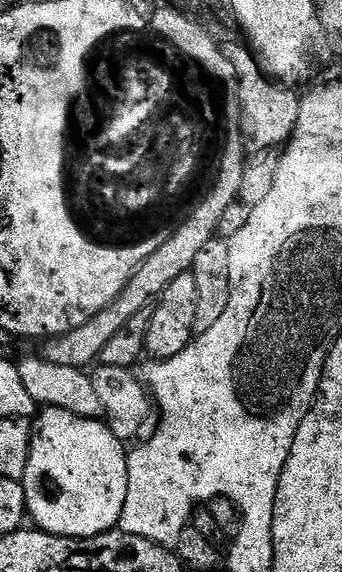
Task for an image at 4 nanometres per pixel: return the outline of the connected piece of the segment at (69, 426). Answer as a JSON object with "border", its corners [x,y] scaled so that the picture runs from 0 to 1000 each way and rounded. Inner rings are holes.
{"border":[[[132,710],[102,726],[99,750],[94,753],[94,774],[88,776],[88,797],[76,811],[76,825],[64,837],[70,865],[76,867],[76,892],[114,925],[129,927],[137,934],[167,934],[184,941],[272,941],[289,934],[310,932],[313,927],[336,927],[348,921],[357,888],[368,881],[368,860],[374,858],[374,797],[377,788],[365,774],[333,762],[333,755],[316,745],[313,738],[292,731],[243,731],[216,727],[216,720],[193,720],[167,710]]]}

